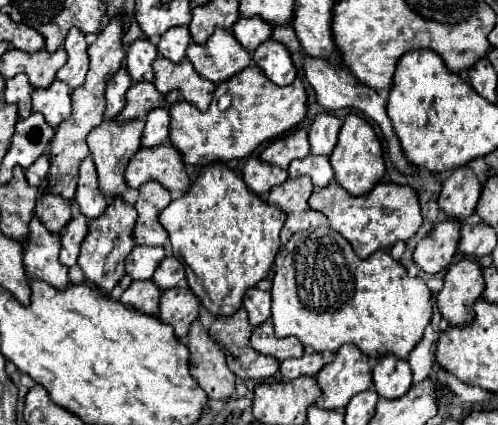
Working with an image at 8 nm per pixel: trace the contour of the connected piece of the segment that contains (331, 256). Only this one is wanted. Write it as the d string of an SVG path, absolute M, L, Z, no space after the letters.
M329 225L299 231L283 245L283 249L275 257L275 277L271 293L275 335L293 335L303 345L313 347L317 353L335 353L341 345L353 343L373 359L381 359L381 355L387 353L407 359L411 349L421 341L423 329L431 319L431 291L419 277L411 279L405 267L395 261L387 249L379 249L367 259L359 259L353 253L349 241Z

